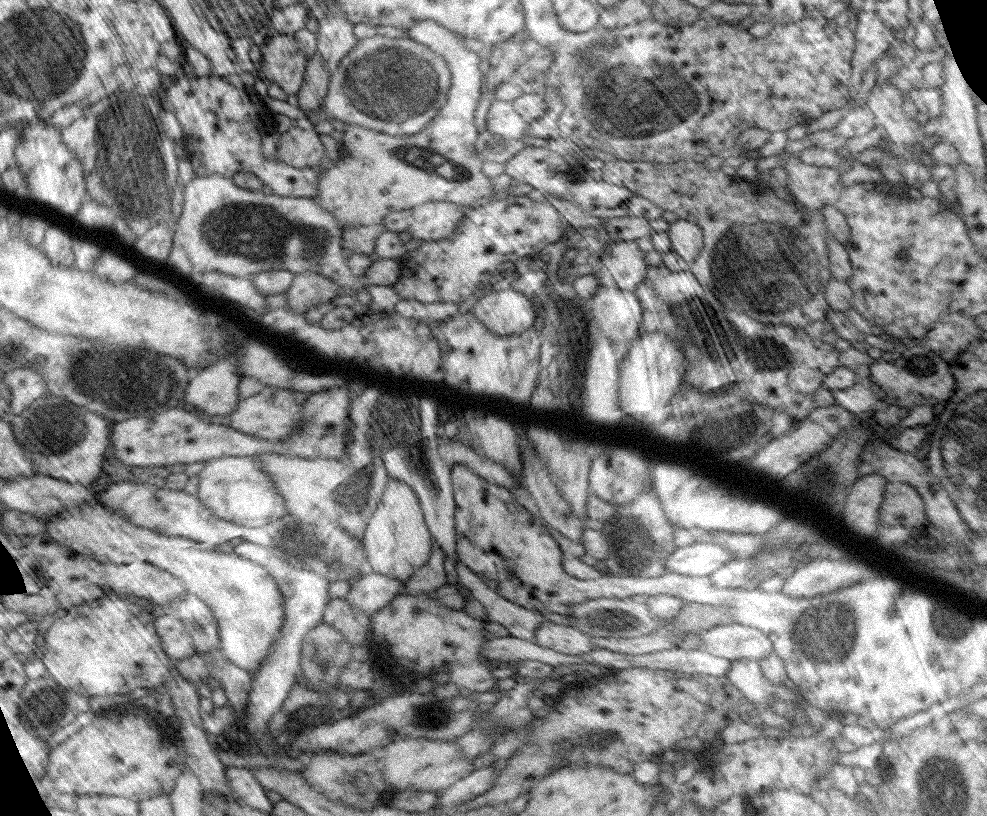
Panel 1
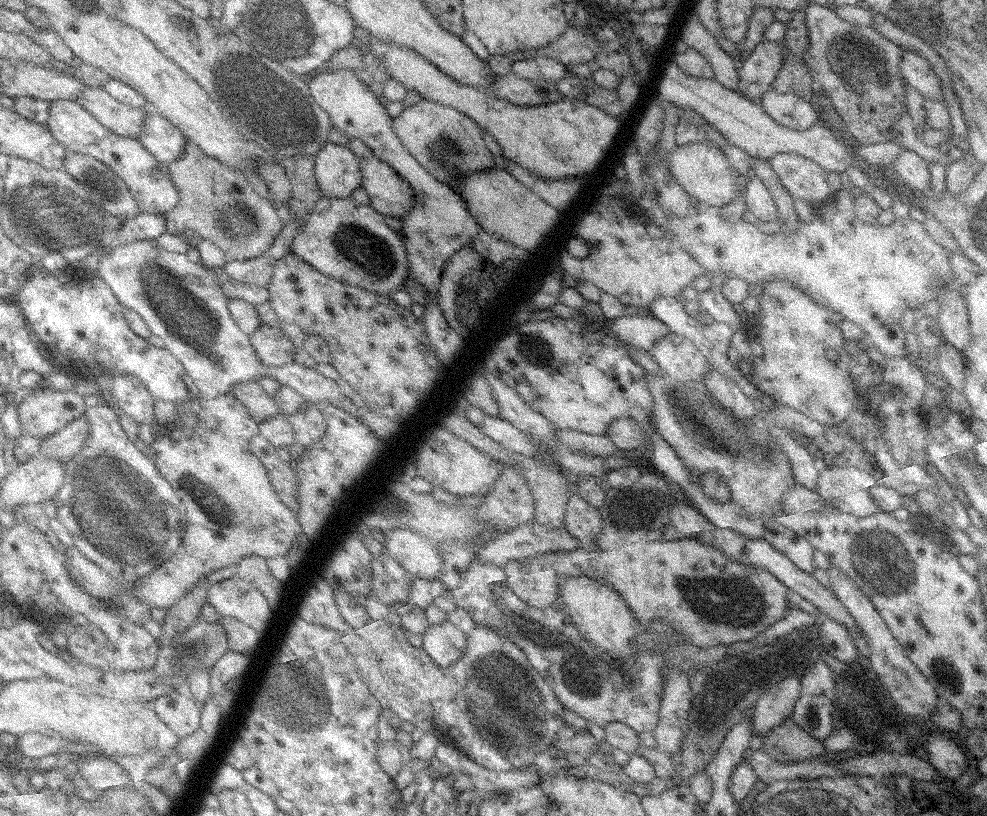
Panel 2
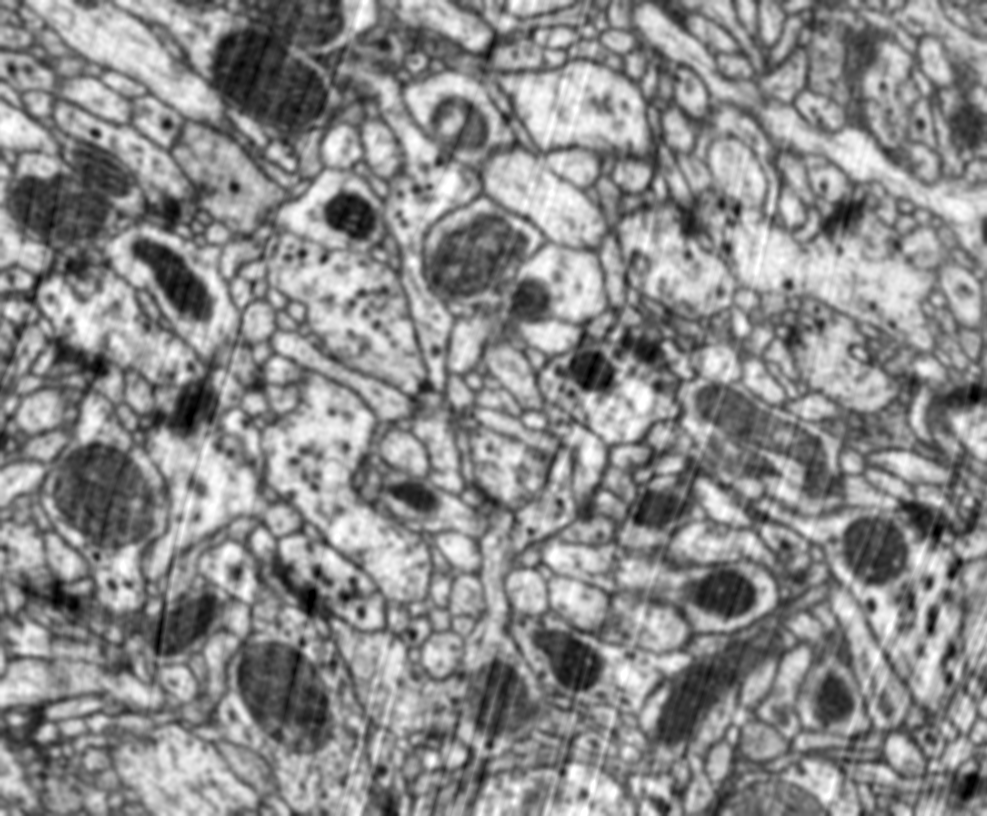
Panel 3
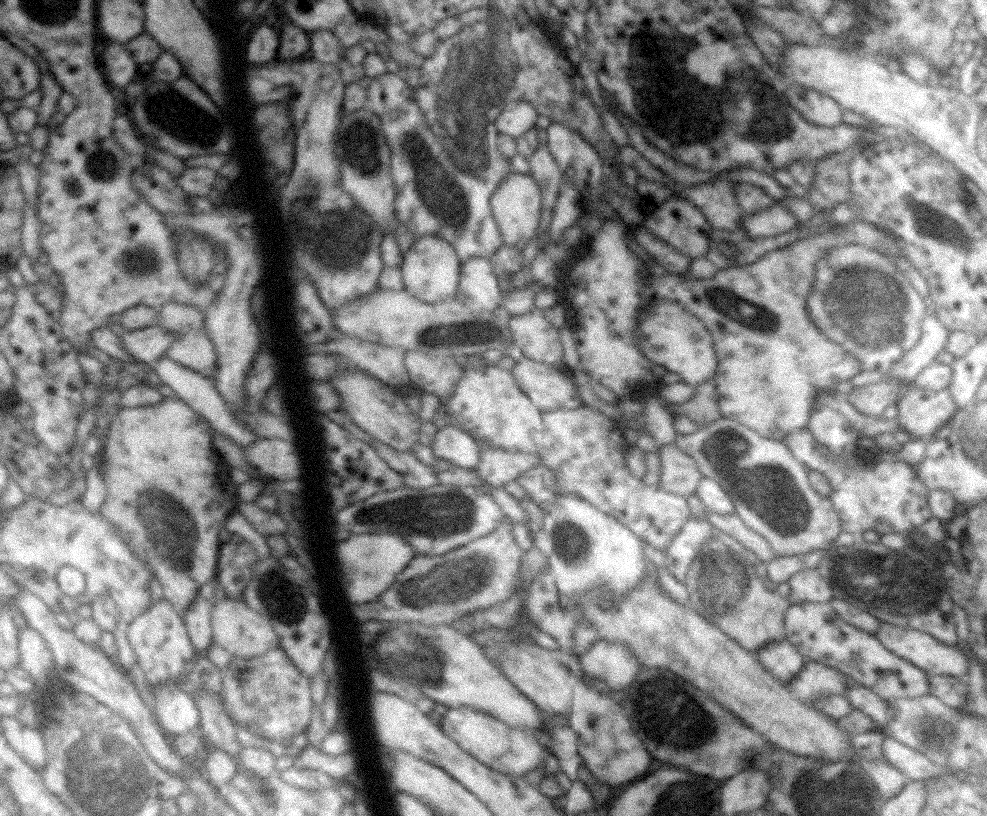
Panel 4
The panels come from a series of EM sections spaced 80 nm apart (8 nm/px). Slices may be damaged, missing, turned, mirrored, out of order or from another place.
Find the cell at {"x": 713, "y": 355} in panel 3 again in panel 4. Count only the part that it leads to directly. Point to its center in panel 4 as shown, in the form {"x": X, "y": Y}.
{"x": 281, "y": 461}

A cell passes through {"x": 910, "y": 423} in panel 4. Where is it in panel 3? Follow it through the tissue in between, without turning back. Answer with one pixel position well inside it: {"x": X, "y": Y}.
{"x": 41, "y": 412}

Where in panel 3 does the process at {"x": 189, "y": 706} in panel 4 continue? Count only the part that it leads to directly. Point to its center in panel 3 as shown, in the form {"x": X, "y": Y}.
{"x": 818, "y": 110}

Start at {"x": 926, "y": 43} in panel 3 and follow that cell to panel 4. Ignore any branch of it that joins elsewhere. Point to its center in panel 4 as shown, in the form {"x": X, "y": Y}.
{"x": 25, "y": 741}

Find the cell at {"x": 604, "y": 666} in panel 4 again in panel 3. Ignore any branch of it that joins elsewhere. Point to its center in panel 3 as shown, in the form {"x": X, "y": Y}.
{"x": 340, "y": 150}

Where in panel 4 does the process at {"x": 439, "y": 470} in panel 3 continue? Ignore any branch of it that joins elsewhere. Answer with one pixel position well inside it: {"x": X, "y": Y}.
{"x": 488, "y": 405}

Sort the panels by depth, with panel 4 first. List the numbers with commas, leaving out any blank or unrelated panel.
4, 1, 2, 3

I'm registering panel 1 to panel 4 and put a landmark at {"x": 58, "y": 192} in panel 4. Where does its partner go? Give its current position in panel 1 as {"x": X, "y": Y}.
{"x": 939, "y": 685}

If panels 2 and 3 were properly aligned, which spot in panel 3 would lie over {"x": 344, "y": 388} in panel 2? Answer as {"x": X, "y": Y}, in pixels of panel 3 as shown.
{"x": 320, "y": 348}

